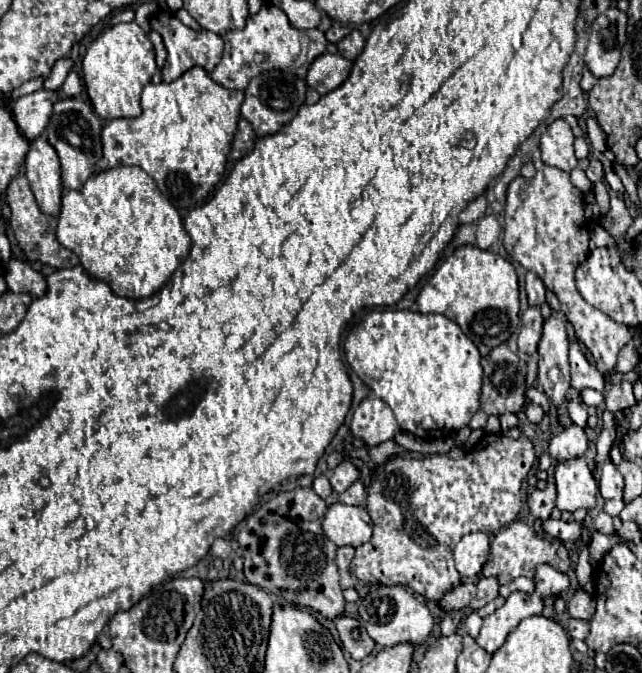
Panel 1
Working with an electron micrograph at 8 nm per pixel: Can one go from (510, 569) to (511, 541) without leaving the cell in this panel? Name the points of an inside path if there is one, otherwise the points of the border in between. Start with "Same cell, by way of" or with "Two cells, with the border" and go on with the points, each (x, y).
Same cell, by way of (521, 557)

